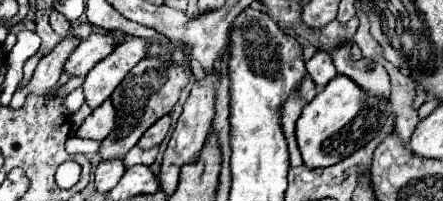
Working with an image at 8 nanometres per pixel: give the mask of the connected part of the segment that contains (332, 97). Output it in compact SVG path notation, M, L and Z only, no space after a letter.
M337 74L315 98L307 104L297 120L297 144L305 166L325 168L345 160L349 154L365 146L379 134L389 118L391 104L387 98L371 96L349 76Z

